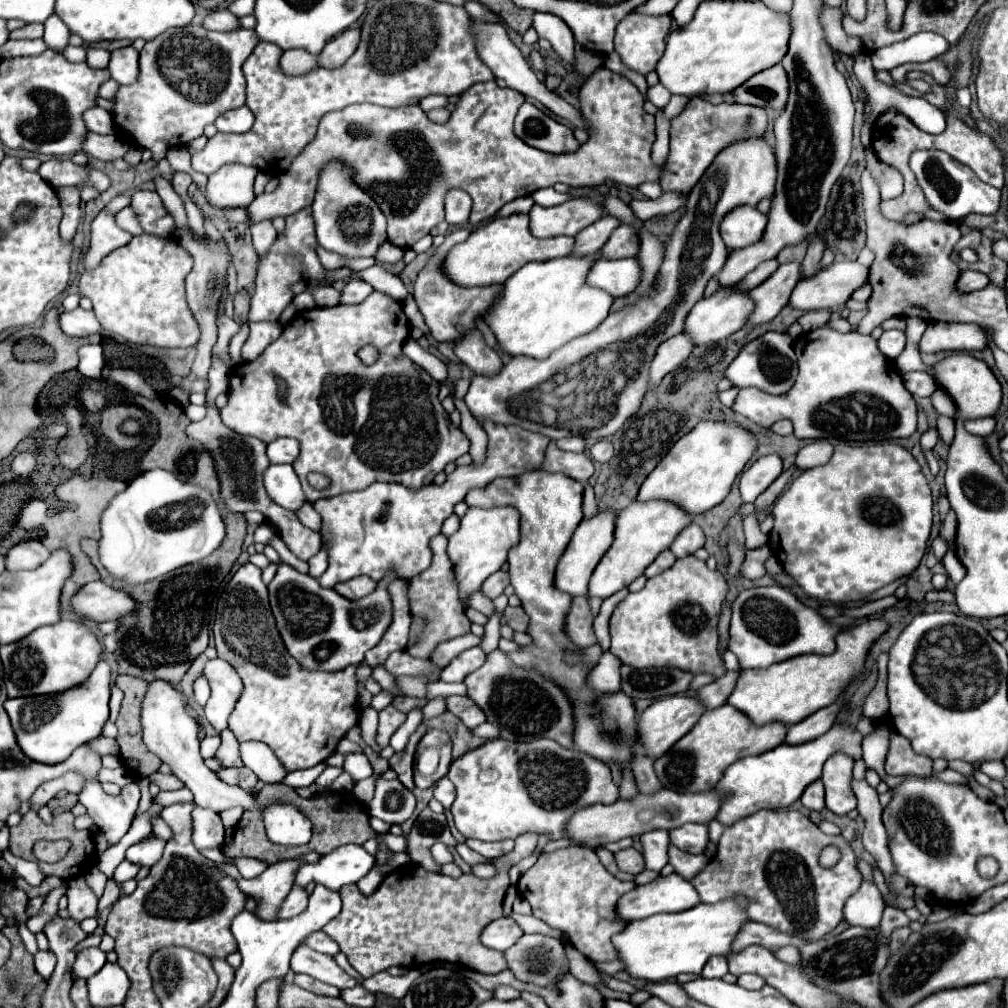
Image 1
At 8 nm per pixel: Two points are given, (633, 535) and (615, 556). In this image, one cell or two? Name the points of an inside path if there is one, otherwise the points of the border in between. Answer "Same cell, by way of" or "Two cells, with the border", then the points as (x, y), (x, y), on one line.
Same cell, by way of (629, 549)

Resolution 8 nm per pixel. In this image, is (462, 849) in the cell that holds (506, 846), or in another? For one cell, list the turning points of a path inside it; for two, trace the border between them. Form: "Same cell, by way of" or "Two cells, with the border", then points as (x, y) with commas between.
Two cells, with the border (466, 843), (467, 846), (471, 848), (471, 850), (478, 852), (479, 854), (481, 854), (481, 856), (484, 856), (487, 859), (494, 860)

